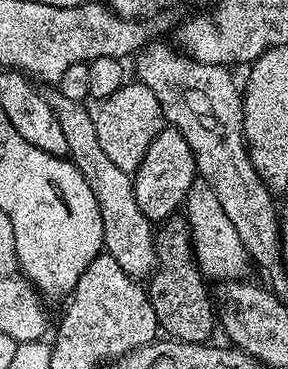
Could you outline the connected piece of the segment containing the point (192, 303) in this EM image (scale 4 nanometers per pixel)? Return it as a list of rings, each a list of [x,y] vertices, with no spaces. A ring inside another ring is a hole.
[[[173,215],[155,230],[155,235],[156,268],[152,270],[146,288],[157,326],[177,341],[199,345],[211,342],[212,332],[218,329],[218,313],[216,309],[212,310],[212,301],[208,298],[209,282],[196,260],[191,225],[183,216]]]

